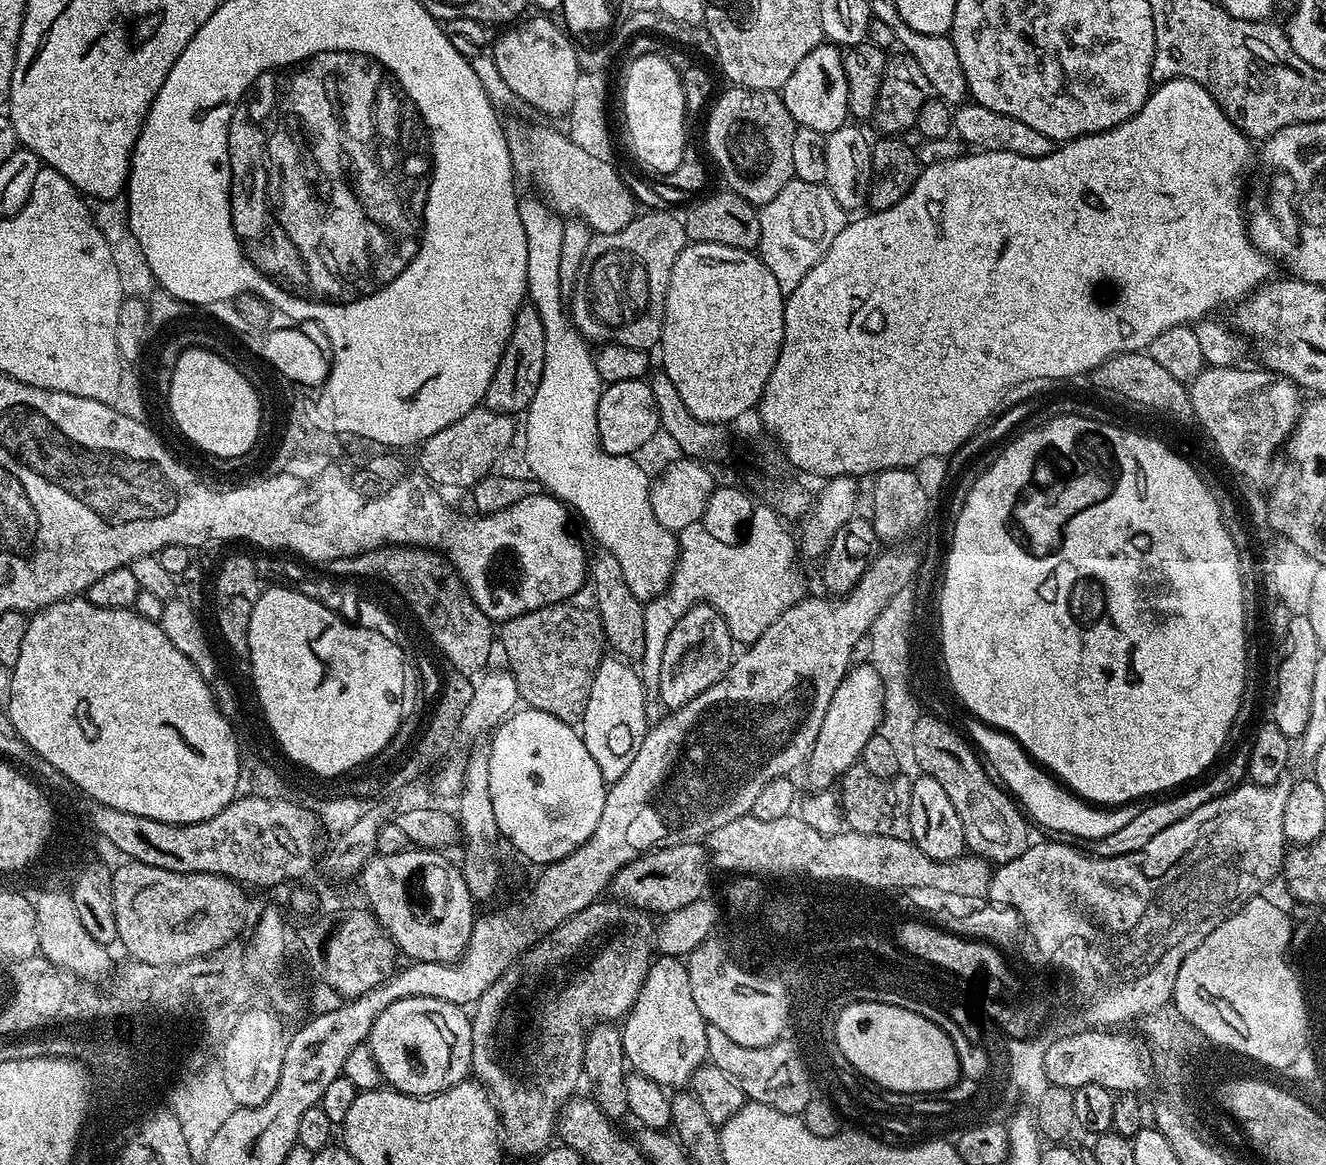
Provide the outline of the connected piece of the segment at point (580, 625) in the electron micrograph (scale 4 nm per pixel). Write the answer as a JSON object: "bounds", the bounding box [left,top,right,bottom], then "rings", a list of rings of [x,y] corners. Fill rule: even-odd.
{"bounds":[498,584,606,726],"rings":[[[585,584],[562,602],[548,604],[546,607],[503,621],[502,630],[500,632],[499,629],[498,632],[500,650],[501,653],[503,650],[507,669],[512,673],[515,685],[518,686],[521,703],[529,709],[552,714],[558,720],[573,726],[583,719],[594,674],[597,673],[606,650],[604,630],[594,594],[595,588]]]}

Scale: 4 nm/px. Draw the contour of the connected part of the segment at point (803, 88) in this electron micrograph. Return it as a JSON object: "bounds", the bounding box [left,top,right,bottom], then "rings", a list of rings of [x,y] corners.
{"bounds":[782,42,850,134],"rings":[[[825,42],[810,50],[810,54],[806,54],[802,62],[798,62],[794,74],[790,74],[790,78],[784,83],[782,95],[786,110],[790,110],[801,128],[827,134],[849,123],[850,101],[841,49],[831,42]]]}

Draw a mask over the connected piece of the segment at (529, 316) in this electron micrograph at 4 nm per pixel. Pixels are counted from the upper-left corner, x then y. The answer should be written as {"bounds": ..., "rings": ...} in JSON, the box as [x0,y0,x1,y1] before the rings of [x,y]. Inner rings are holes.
{"bounds":[482,306,546,417],"rings":[[[521,306],[514,318],[506,350],[498,362],[498,370],[494,370],[494,378],[490,378],[490,386],[482,401],[483,407],[510,417],[515,417],[516,412],[526,413],[538,391],[538,382],[542,382],[545,362],[546,332],[542,330],[542,318],[538,318],[538,310],[531,306]]]}

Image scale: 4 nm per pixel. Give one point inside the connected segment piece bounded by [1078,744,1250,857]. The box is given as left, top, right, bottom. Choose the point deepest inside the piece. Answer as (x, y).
(1152, 819)

